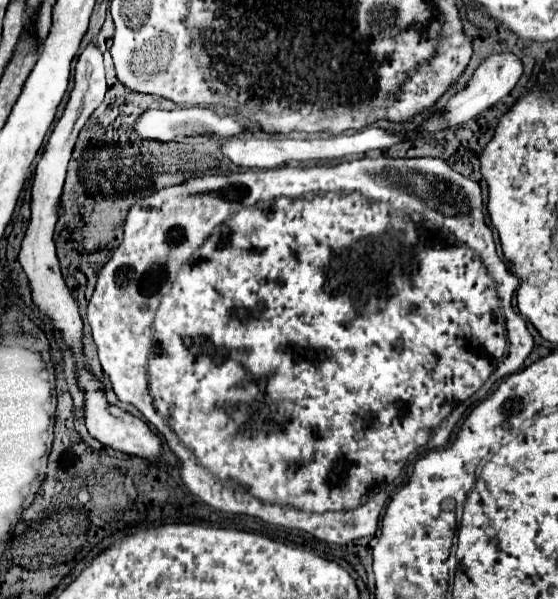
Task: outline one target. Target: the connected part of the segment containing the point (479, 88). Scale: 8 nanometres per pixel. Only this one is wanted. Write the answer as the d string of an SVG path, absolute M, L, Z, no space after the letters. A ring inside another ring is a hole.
M503 51L503 53L497 53L497 55L491 55L487 57L475 71L475 75L469 79L467 87L453 95L445 107L445 117L435 117L431 121L427 121L423 125L423 131L425 133L435 133L435 131L441 131L441 129L447 129L447 127L455 127L455 125L463 125L467 123L469 119L473 119L477 113L485 111L487 107L495 105L497 101L501 101L505 95L509 95L509 91L515 87L515 83L519 81L523 73L523 63L517 55L509 53L509 51Z

